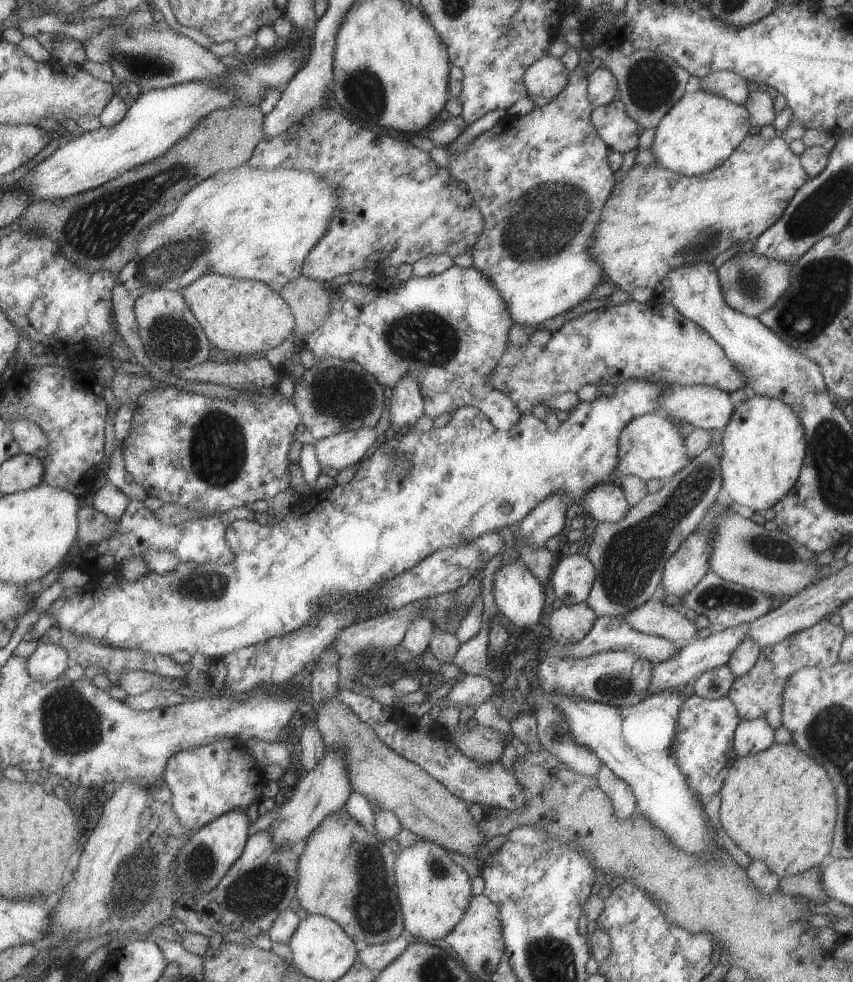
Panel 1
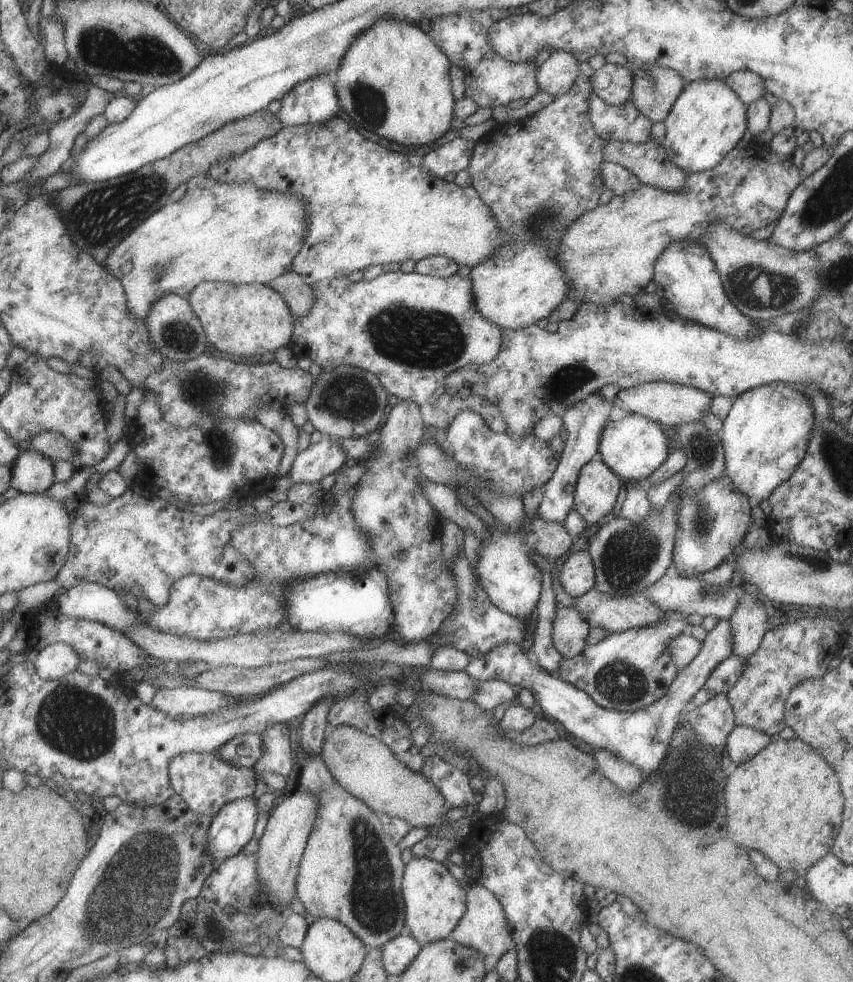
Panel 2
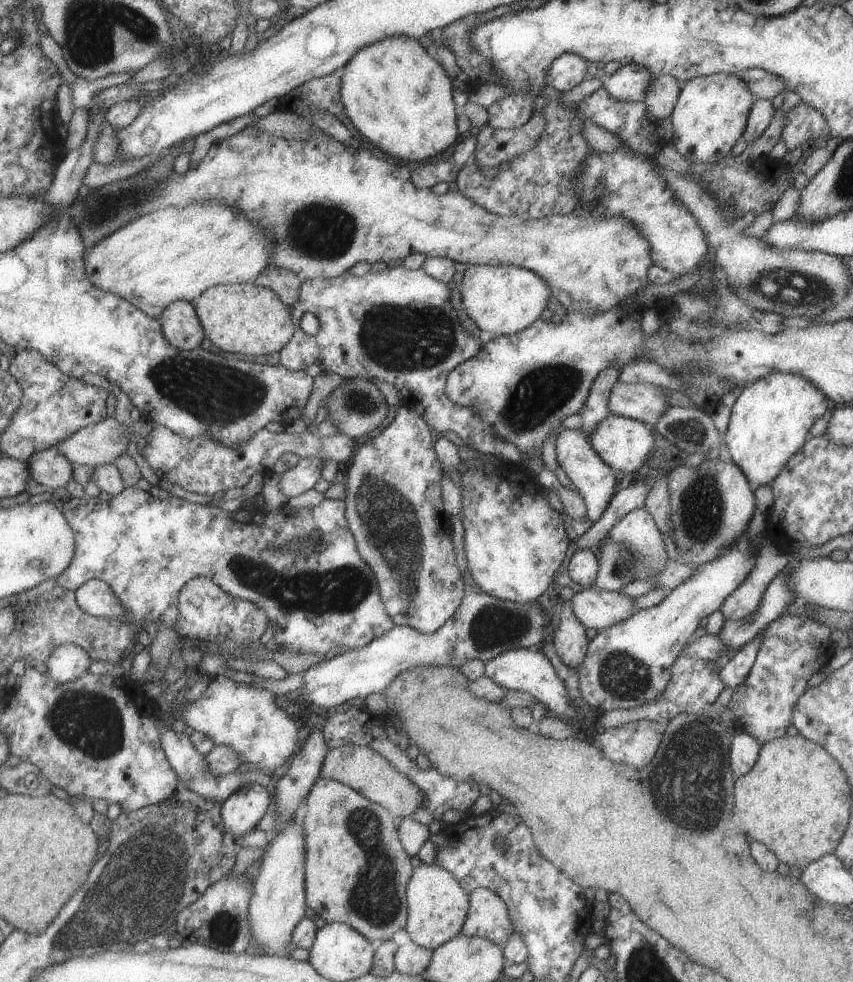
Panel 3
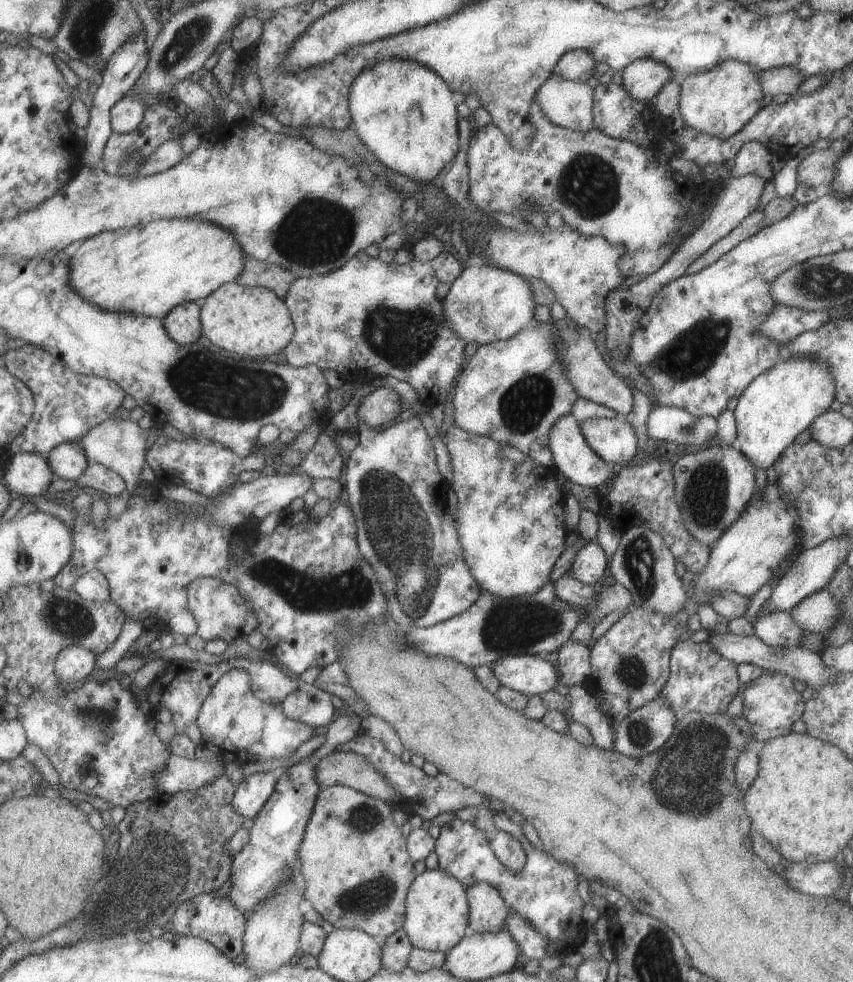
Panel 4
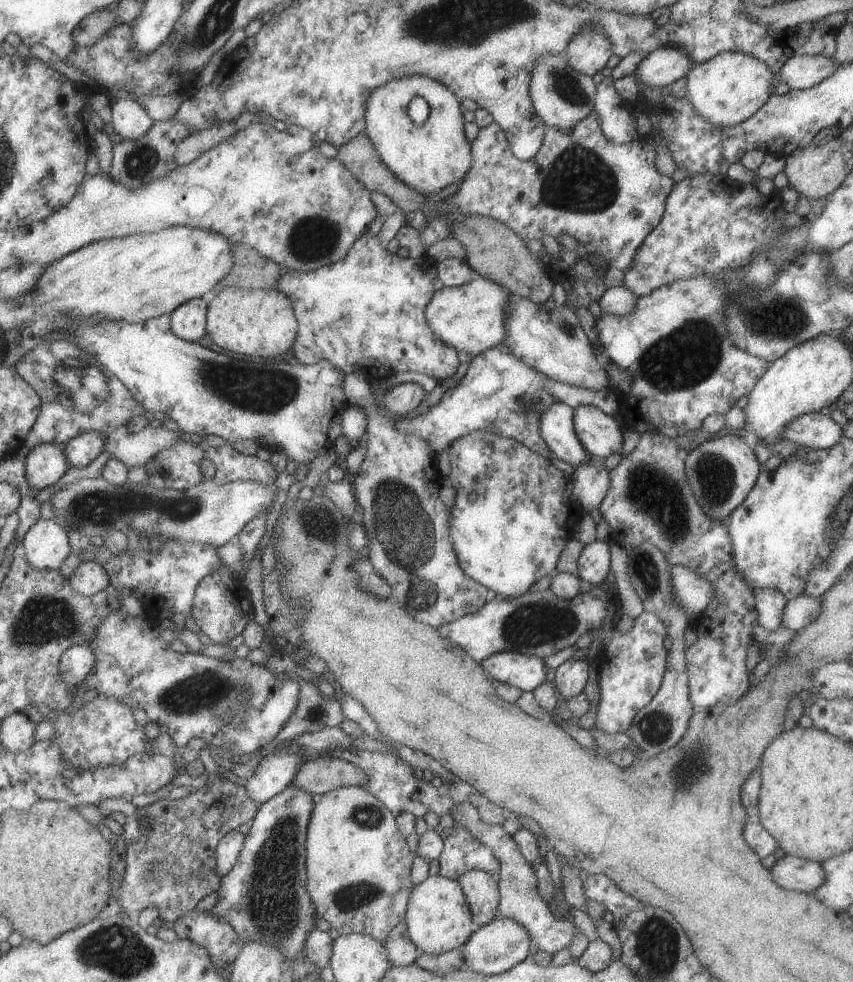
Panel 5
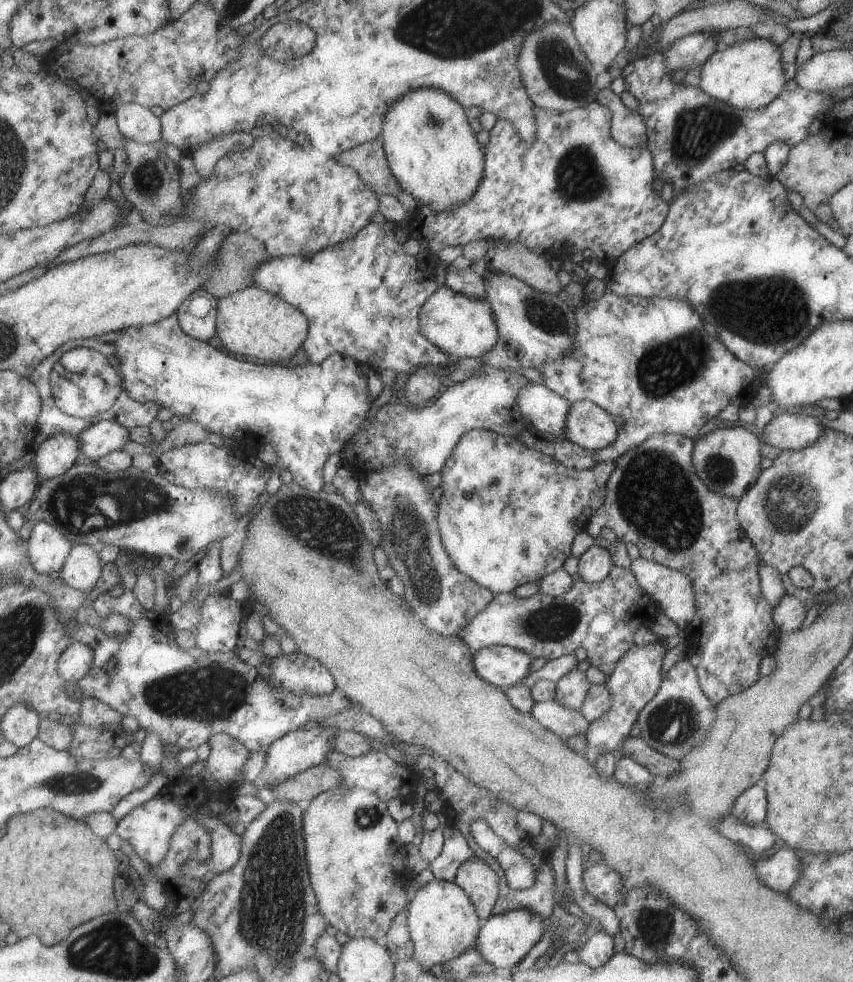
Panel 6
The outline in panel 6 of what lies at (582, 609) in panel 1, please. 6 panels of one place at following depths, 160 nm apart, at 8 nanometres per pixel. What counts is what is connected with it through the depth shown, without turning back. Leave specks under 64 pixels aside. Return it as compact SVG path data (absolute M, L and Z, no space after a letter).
M577 668L569 670L568 674L559 678L555 683L554 702L565 706L565 708L579 711L589 686L585 672L581 672Z

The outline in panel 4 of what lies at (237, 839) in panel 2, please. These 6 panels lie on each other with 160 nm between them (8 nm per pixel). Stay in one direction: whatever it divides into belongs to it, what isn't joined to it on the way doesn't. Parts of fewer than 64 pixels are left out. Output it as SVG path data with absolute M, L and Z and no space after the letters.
M259 772L247 776L234 788L231 807L244 819L253 818L270 799L277 785L277 773Z

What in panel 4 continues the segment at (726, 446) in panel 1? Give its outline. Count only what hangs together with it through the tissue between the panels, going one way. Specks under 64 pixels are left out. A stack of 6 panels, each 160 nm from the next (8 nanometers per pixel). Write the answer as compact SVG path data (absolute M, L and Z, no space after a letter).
M803 356L782 357L747 384L739 396L732 412L736 423L732 448L742 453L753 467L766 470L793 443L799 432L808 429L816 417L830 410L834 395L832 372L822 361Z

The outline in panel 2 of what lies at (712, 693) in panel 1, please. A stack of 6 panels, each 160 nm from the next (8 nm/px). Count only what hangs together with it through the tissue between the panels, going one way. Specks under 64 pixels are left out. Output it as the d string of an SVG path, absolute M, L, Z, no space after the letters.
M731 653L709 673L703 688L715 694L723 693L725 695L735 682L739 680L745 666L746 660L743 657Z

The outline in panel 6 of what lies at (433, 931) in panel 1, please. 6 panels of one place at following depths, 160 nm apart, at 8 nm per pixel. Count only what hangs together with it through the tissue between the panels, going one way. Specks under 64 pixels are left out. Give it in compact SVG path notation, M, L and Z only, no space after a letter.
M433 880L419 887L407 904L406 924L413 944L412 959L421 966L443 964L476 946L479 918L469 898L454 883Z

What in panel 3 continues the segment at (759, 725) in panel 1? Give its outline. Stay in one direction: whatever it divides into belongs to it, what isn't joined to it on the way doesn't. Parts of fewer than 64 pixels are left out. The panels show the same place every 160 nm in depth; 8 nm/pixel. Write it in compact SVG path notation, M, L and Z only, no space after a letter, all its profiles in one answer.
M732 730L729 746L729 766L734 777L747 774L747 771L751 770L755 764L760 744L747 733Z

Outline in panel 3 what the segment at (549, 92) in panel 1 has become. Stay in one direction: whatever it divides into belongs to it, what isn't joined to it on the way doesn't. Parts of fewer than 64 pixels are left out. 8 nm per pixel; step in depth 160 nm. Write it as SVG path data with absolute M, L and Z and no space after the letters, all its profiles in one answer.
M563 53L549 65L545 82L561 93L587 78L587 61L578 54Z

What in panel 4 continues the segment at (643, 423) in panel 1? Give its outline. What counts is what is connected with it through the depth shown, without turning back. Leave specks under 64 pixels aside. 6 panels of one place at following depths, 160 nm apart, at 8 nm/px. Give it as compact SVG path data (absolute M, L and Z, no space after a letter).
M625 417L622 421L619 418L589 418L579 423L579 427L584 437L585 443L595 451L604 462L611 462L616 468L626 465L640 455L637 448L637 438L629 420Z

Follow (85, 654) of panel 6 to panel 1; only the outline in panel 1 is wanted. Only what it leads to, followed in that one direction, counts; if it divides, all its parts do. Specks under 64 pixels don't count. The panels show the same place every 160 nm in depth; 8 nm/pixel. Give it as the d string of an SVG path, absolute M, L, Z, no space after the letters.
M39 643L28 658L28 669L33 678L46 683L63 676L70 665L67 649L55 643Z

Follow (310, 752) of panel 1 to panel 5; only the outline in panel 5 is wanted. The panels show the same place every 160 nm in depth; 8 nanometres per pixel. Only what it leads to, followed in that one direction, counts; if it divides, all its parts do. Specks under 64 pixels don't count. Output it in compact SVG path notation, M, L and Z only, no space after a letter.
M357 786L340 787L316 797L306 830L306 842L304 848L306 870L305 888L307 894L314 905L316 915L327 921L339 935L358 933L363 934L364 936L371 936L374 940L383 942L389 935L390 930L399 922L404 921L409 894L411 894L412 887L414 886L410 878L410 869L414 855L409 852L405 838L403 838L399 833L399 830L397 830L393 814L391 814L391 812L366 789Z

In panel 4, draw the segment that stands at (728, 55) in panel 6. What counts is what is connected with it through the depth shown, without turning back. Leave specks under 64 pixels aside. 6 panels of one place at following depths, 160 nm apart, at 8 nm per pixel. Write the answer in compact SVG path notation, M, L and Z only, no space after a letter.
M728 59L700 74L687 75L679 84L677 113L684 125L699 133L727 139L738 132L762 108L764 93L758 71L745 62Z

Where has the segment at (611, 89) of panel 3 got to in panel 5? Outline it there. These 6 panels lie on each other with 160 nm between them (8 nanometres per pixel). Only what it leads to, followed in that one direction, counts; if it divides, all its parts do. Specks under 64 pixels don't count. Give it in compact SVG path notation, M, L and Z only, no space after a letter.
M663 46L643 56L635 67L634 78L637 85L641 82L661 90L685 77L693 66L687 52L679 46Z

